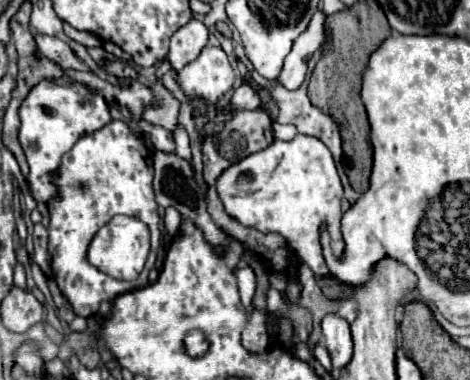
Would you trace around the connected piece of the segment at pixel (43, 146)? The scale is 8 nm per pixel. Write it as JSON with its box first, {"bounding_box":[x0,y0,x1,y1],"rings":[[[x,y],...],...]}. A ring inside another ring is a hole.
{"bounding_box":[20,80,112,202],"rings":[[[52,80],[40,82],[28,98],[20,106],[20,144],[24,148],[30,174],[28,184],[36,202],[48,202],[56,196],[56,186],[52,184],[52,170],[60,165],[62,154],[68,152],[78,138],[84,134],[94,134],[104,128],[112,118],[108,112],[108,104],[100,94],[92,94],[80,82],[68,80]]]}

